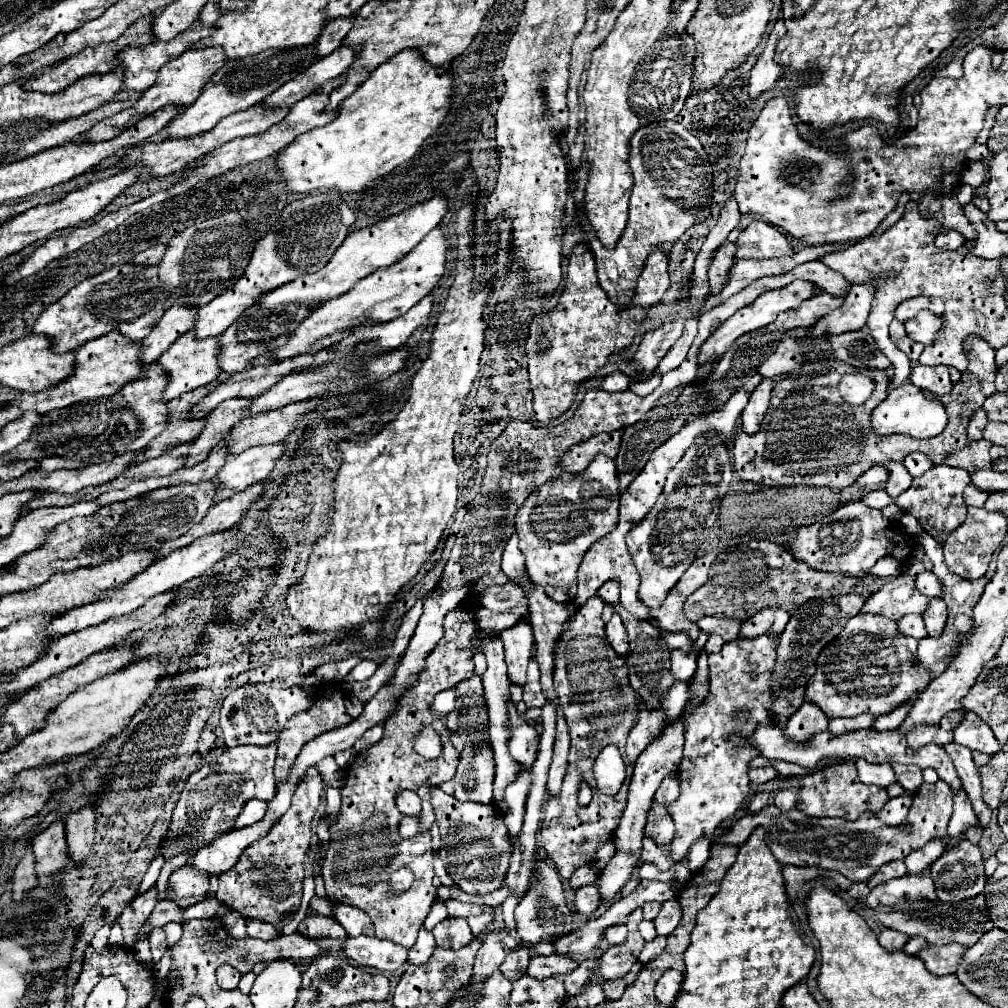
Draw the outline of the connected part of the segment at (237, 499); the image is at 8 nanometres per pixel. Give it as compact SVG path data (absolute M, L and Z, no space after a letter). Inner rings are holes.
M265 481L251 485L245 491L239 491L225 501L215 503L207 511L203 521L199 521L195 527L191 527L185 535L177 537L175 541L167 541L165 551L175 549L175 543L177 543L177 547L185 547L185 545L193 543L195 539L201 539L201 537L207 537L207 535L213 535L213 533L221 533L221 531L233 527L241 519L241 515L249 509L249 505L263 493L263 489L265 489Z

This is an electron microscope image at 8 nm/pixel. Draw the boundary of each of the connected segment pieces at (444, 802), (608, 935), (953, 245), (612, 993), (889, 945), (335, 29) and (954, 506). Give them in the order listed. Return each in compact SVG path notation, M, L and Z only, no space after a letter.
M431 787L431 805L441 829L441 853L443 859L451 849L451 863L447 863L447 873L457 887L465 893L485 895L503 885L509 857L507 853L507 829L503 829L501 811L495 805L461 803L455 797L443 793L439 787Z
M613 925L605 929L605 939L609 945L619 945L627 937L627 925Z
M945 231L935 237L935 245L939 249L959 249L965 243L965 237L957 231Z
M617 979L617 981L607 981L607 983L603 983L603 989L605 989L605 995L607 995L607 999L619 999L621 995L623 995L623 989L627 987L627 983L625 983L625 979Z
M883 929L879 933L879 945L885 947L887 951L895 951L895 949L901 949L905 943L907 943L907 935L899 933L899 931L893 931L893 929Z
M339 17L339 19L329 21L323 27L319 39L315 41L315 49L317 49L317 55L319 57L325 57L325 55L333 53L341 45L341 39L351 29L351 21L353 21L353 17Z
M931 467L927 473L923 473L921 477L915 477L911 487L905 489L903 493L899 493L897 497L893 497L893 503L919 519L919 523L929 531L929 533L937 533L941 531L941 543L943 545L947 541L947 537L959 527L963 525L965 517L967 517L967 507L963 503L963 489L969 485L969 473L965 469L955 469L955 467Z

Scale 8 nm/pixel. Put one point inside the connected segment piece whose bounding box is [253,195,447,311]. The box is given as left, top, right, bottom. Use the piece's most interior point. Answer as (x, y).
(362, 252)

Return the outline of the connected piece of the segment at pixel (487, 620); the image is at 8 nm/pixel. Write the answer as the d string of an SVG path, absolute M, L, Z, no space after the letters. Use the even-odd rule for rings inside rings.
M520 605L502 613L475 606L469 609L473 609L473 617L471 618L475 618L475 625L479 629L495 629L497 633L511 627L515 623L515 619L524 617L524 619L529 620L529 610L526 605Z

